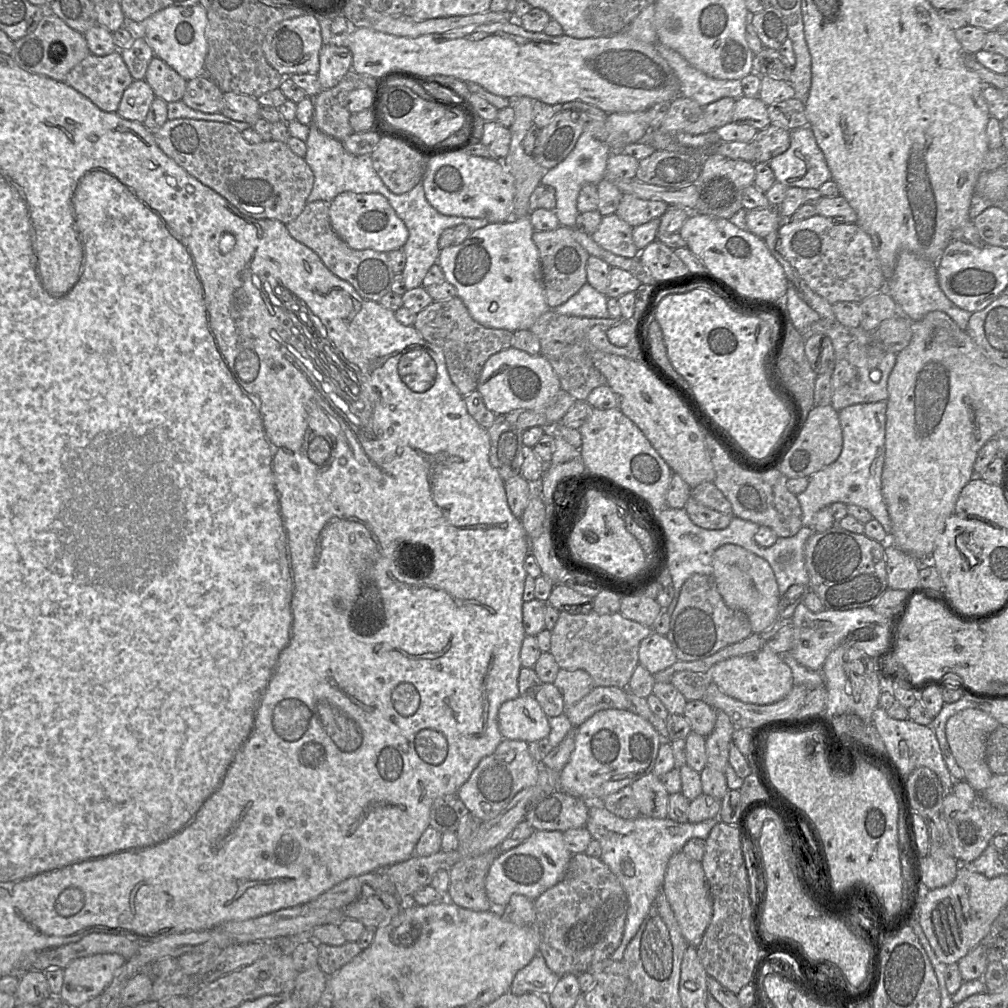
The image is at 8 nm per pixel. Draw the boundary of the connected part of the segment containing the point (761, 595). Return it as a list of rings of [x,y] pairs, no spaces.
[[[725,544],[714,551],[712,565],[712,576],[725,604],[747,616],[754,634],[765,631],[780,617],[781,596],[778,584],[765,559],[739,545]]]

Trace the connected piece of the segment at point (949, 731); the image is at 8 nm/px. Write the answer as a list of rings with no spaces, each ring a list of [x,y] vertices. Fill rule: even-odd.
[[[966,708],[952,715],[946,722],[945,732],[952,754],[965,774],[965,780],[976,792],[983,792],[993,776],[986,762],[986,740],[1000,724],[988,713]]]

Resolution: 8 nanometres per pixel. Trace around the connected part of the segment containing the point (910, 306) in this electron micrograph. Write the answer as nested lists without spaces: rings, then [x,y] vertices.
[[[909,251],[899,253],[894,272],[886,282],[886,290],[898,306],[899,312],[910,321],[922,319],[932,311],[947,314],[961,329],[966,331],[972,313],[957,307],[939,287],[936,266],[928,259]]]

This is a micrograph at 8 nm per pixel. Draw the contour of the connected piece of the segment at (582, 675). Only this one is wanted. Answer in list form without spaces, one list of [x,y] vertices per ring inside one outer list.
[[[559,669],[553,683],[563,696],[565,710],[574,706],[596,687],[592,677],[581,669]]]

